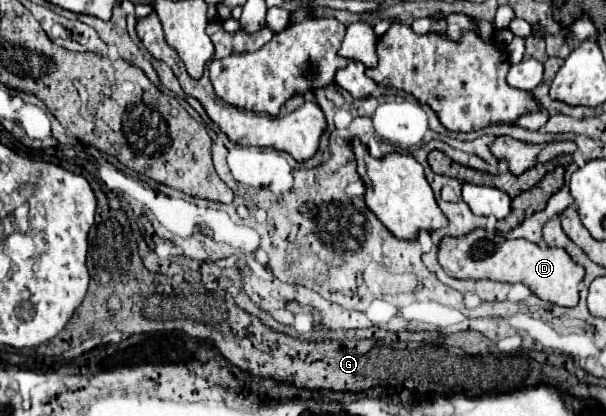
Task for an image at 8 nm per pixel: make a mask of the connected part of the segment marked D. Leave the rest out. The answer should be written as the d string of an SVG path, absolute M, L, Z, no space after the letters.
M475 228L463 236L443 236L439 244L439 264L453 278L489 278L497 282L521 282L529 286L541 300L575 306L579 302L579 282L585 268L575 264L563 248L539 246L529 240L495 240L495 234Z

